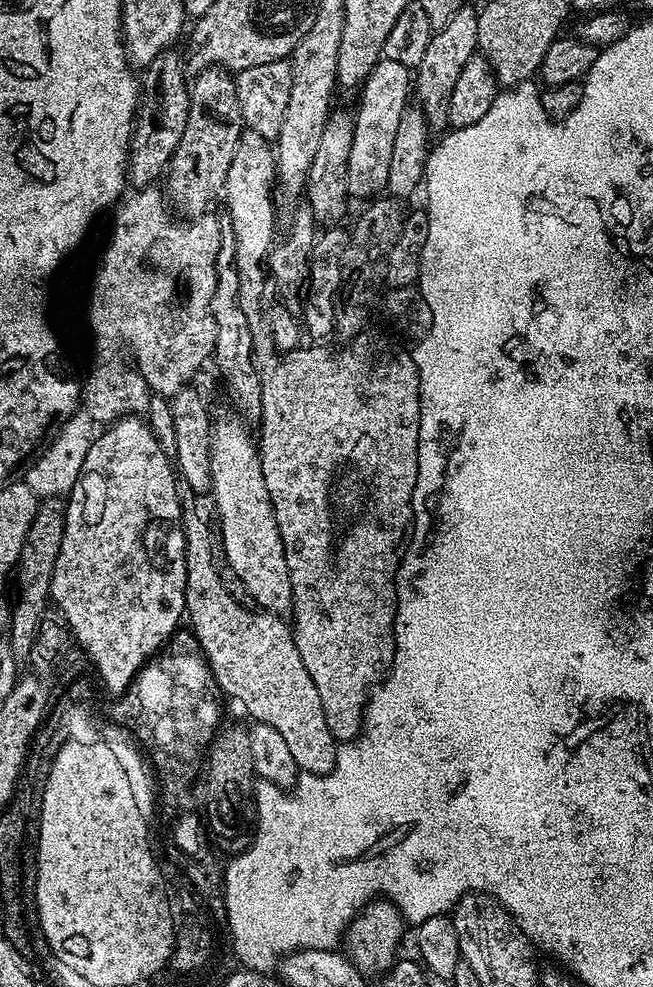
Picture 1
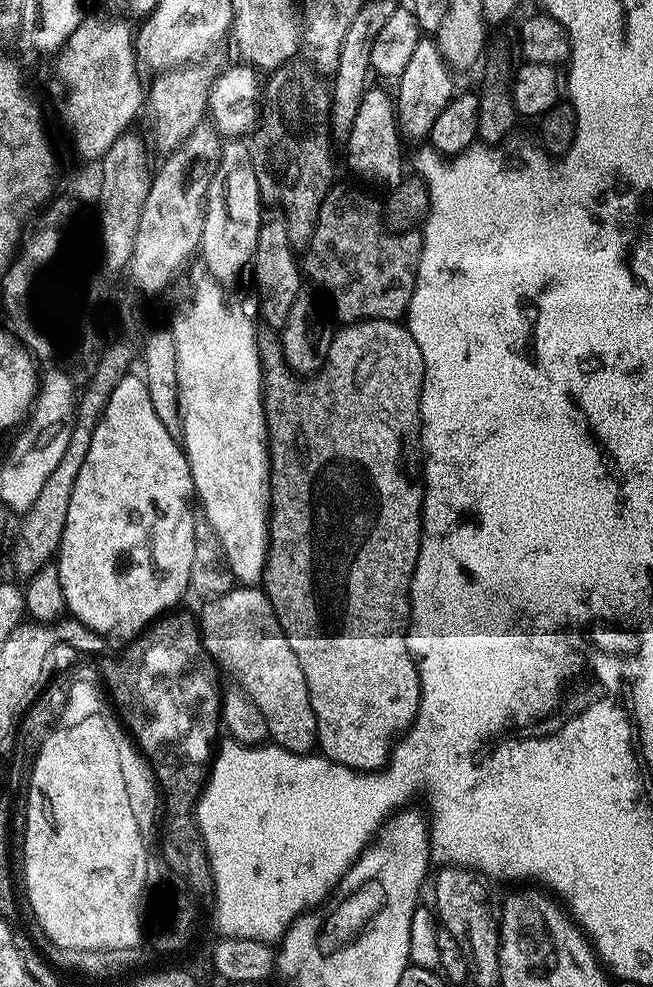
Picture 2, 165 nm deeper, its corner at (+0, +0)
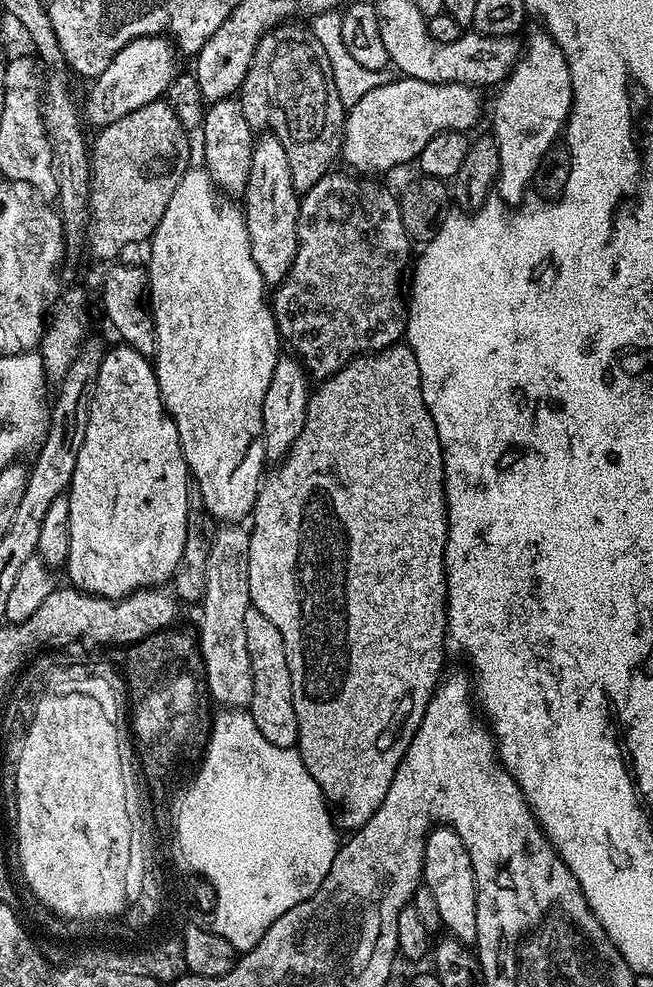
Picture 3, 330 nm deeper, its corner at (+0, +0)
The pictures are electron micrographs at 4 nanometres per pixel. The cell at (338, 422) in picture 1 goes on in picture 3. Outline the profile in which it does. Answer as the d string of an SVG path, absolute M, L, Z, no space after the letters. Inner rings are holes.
M397 342L391 348L383 348L381 352L361 356L350 363L341 372L336 372L329 380L323 381L320 388L311 393L308 398L308 413L306 414L306 426L302 426L302 434L292 443L292 449L283 460L275 465L276 468L267 473L266 479L260 485L260 493L256 496L256 505L252 507L250 517L250 531L248 532L248 599L251 607L258 609L274 626L278 626L278 634L282 634L282 646L286 650L286 666L290 666L290 686L294 698L294 714L298 718L298 738L296 743L302 762L306 770L318 782L324 799L334 817L335 823L341 829L355 830L361 828L374 814L374 810L383 808L386 790L390 790L390 782L422 722L422 714L426 710L428 700L436 690L436 685L442 679L440 667L444 664L444 648L446 649L446 633L448 630L448 594L446 591L446 577L444 574L444 551L448 541L448 508L444 504L444 448L438 442L438 430L434 426L434 418L430 418L430 410L426 410L426 402L422 398L422 386L420 385L420 371L416 355L408 347L407 343Z

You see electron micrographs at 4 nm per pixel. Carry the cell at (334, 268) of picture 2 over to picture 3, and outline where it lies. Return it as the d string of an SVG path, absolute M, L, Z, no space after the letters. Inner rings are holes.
M333 170L324 176L308 192L300 196L300 213L298 214L298 250L294 254L294 262L290 266L288 276L275 289L276 297L271 297L270 307L272 317L276 319L276 329L280 332L280 339L288 344L291 355L299 359L304 365L304 371L313 381L329 380L336 372L341 372L351 360L361 356L381 352L383 348L391 348L405 335L406 332L406 300L400 296L400 275L404 272L404 263L408 260L408 244L410 237L402 226L402 214L397 193L383 188L380 184L371 184L371 179L357 178L355 175L343 176L339 170Z

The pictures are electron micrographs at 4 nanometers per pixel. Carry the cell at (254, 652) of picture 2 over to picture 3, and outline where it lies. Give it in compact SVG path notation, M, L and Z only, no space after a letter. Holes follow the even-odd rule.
M249 607L246 610L246 650L250 650L250 670L254 674L254 694L250 711L254 718L254 726L262 730L262 738L266 742L274 742L279 748L296 748L298 738L298 718L294 714L294 698L290 686L290 666L286 666L286 650L282 646L282 634L278 634L278 626L266 618L258 609Z

